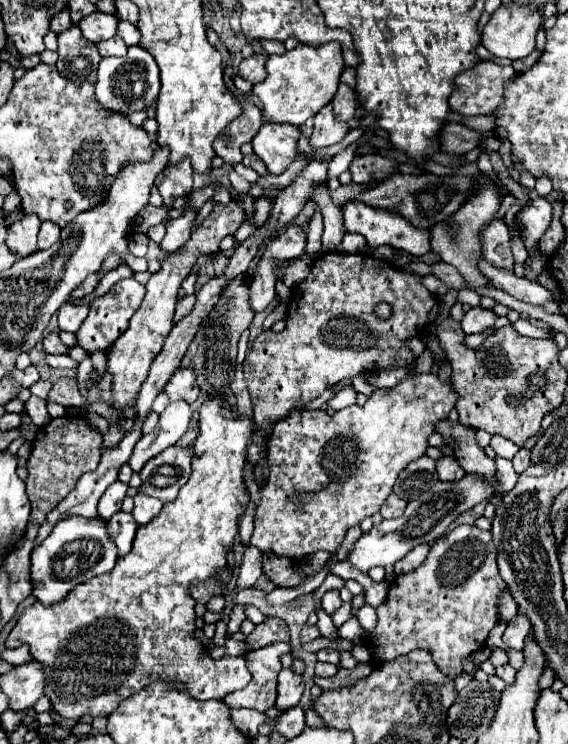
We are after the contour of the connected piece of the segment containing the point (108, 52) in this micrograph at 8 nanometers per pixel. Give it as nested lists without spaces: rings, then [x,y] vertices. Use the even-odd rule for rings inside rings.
[[[113,36],[109,40],[103,40],[95,48],[99,50],[101,56],[123,56],[123,54],[127,54],[127,44],[119,36]]]

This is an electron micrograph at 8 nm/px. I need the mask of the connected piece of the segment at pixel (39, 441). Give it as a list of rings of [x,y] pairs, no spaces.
[[[63,416],[63,418],[55,418],[51,422],[47,422],[43,428],[39,428],[35,440],[33,440],[33,450],[31,456],[27,460],[27,494],[31,494],[31,522],[41,524],[45,520],[45,516],[75,488],[77,480],[89,472],[95,470],[95,466],[99,464],[101,458],[101,434],[97,430],[93,430],[83,416]]]

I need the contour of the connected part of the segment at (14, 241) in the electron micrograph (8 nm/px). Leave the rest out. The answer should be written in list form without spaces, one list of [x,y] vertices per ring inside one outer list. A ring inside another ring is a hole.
[[[21,214],[11,222],[7,234],[7,246],[13,250],[15,258],[21,260],[37,250],[37,232],[41,220],[35,214]]]

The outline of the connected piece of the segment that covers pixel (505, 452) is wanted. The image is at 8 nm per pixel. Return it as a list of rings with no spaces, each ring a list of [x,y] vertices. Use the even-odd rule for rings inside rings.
[[[493,436],[491,438],[491,448],[497,452],[497,456],[507,458],[507,460],[511,460],[519,450],[519,446],[515,442],[511,442],[511,440],[503,438],[503,436]]]

